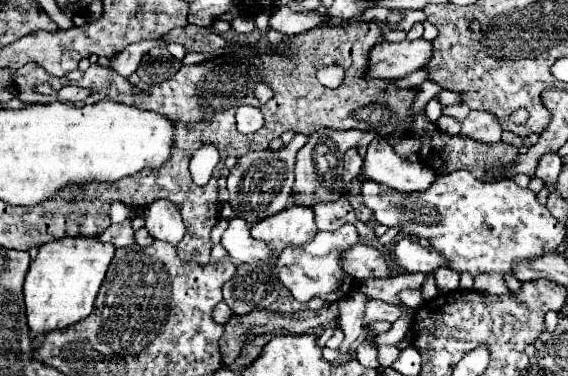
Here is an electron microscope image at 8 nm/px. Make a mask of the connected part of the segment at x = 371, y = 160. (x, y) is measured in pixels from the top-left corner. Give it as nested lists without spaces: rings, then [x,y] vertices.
[[[375,138],[365,154],[365,178],[381,182],[401,192],[421,192],[431,188],[437,174],[421,162],[407,162],[399,158],[385,138]]]

